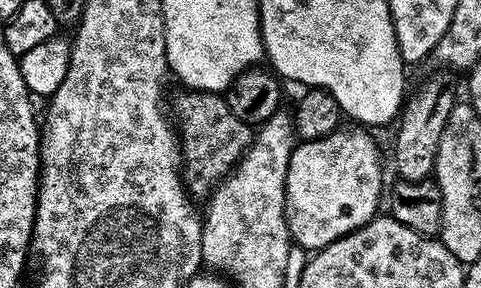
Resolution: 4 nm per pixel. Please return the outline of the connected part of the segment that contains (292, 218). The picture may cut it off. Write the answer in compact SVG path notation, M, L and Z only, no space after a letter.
M344 125L321 139L301 142L294 147L290 157L285 183L285 217L293 244L304 247L309 253L318 252L326 245L346 237L354 229L369 223L381 210L384 167L380 164L380 151L363 126L348 126L352 127Z

